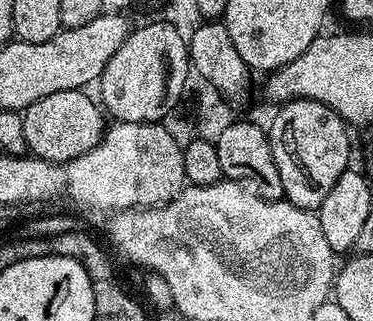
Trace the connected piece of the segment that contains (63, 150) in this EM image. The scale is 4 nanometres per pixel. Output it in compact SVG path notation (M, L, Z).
M84 90L51 93L51 97L43 97L25 108L21 117L23 137L26 148L32 154L49 163L66 163L87 153L101 140L107 130L106 116L94 96L92 99L85 94L89 93Z

